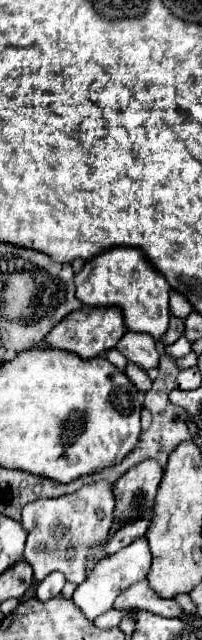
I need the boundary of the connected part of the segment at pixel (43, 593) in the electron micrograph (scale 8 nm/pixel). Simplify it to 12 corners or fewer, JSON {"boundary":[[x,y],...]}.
{"boundary":[[52,572],[36,590],[38,600],[52,600],[64,586],[64,576]]}

